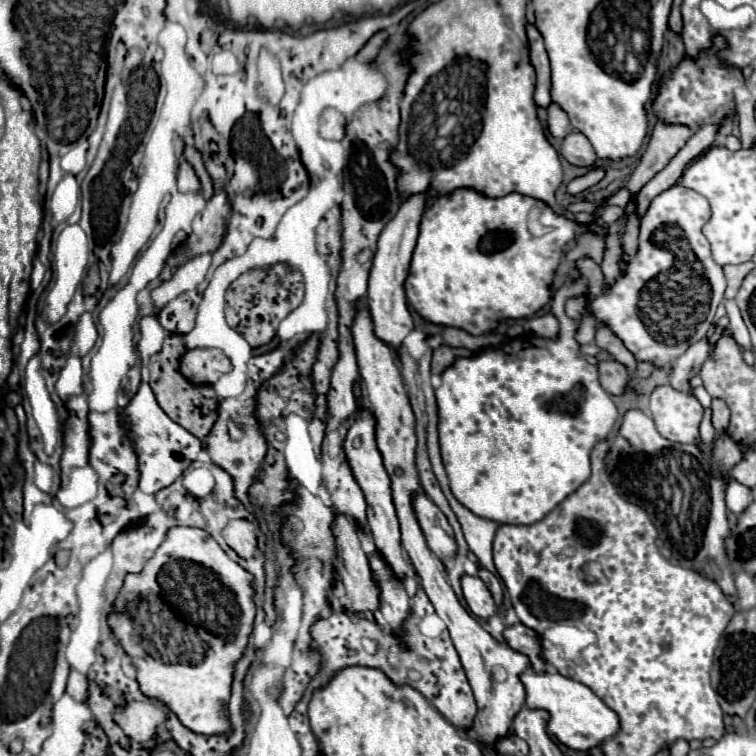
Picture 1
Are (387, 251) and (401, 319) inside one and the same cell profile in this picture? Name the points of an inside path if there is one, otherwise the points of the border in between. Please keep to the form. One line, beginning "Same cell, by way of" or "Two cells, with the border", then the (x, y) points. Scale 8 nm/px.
Same cell, by way of (393, 284), (398, 295)

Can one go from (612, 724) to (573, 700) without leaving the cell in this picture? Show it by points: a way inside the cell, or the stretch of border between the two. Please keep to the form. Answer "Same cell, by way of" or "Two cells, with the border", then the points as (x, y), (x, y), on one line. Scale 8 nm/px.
Same cell, by way of (604, 719)

